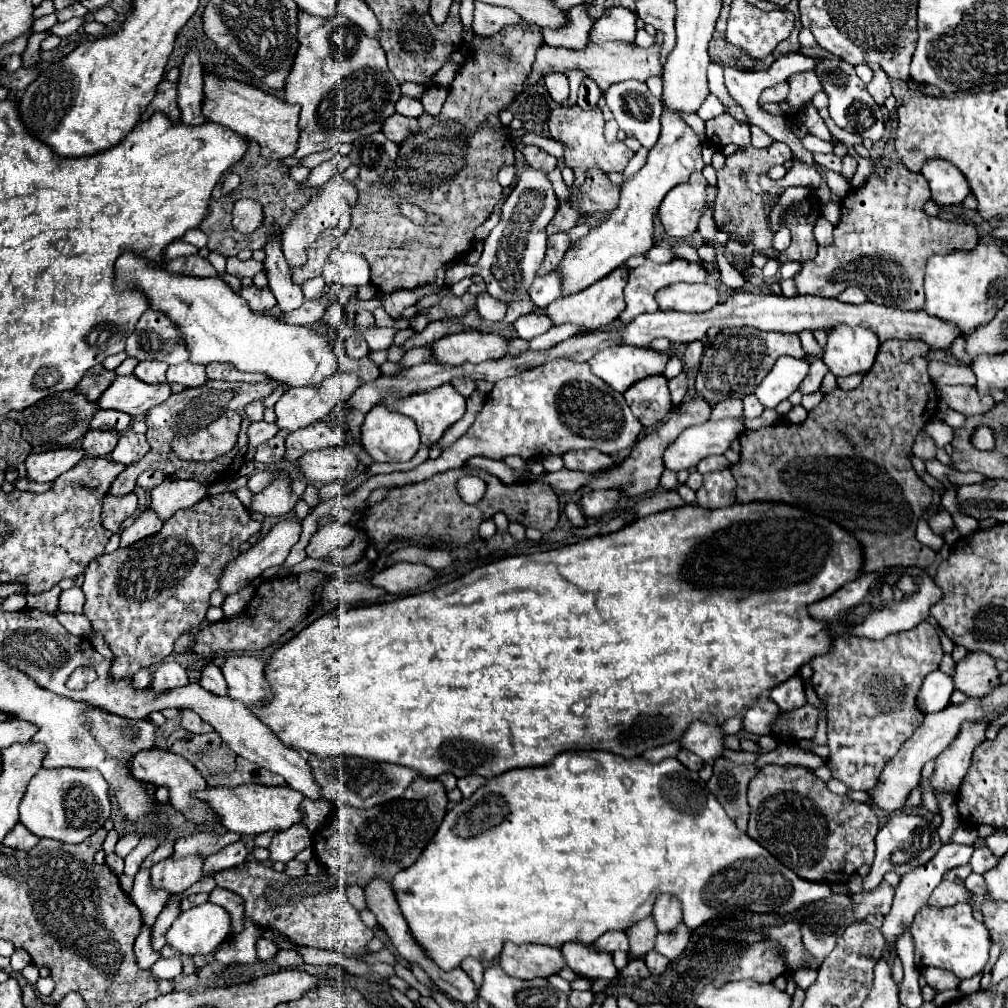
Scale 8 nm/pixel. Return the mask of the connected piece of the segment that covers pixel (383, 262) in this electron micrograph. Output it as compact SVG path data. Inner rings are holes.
M506 25L500 33L494 35L494 41L502 43L504 47L508 47L508 49L512 51L512 57L506 59L506 57L500 57L500 55L494 55L494 53L482 53L482 51L472 51L472 53L468 55L466 63L460 67L460 71L456 73L456 79L452 81L450 95L448 95L448 99L446 99L442 111L440 111L436 117L430 115L430 113L424 113L422 117L418 117L418 121L420 121L420 131L414 133L414 135L410 135L406 141L400 143L400 153L398 153L398 159L396 159L396 179L394 179L390 185L386 185L386 183L366 183L366 181L360 181L360 179L354 181L356 189L358 189L358 201L356 201L356 205L352 207L352 225L350 225L350 229L344 233L344 237L346 237L348 245L350 245L350 249L354 249L356 253L364 255L366 261L370 263L370 269L372 269L370 281L372 281L372 285L374 285L378 291L394 293L394 291L398 291L398 289L414 289L414 287L422 287L422 285L426 285L426 283L432 283L432 281L436 279L436 271L438 271L438 269L446 267L448 263L452 263L454 259L466 255L466 253L472 249L472 245L474 245L474 231L490 217L494 205L496 205L496 203L500 201L500 197L502 197L502 185L498 183L496 175L498 175L498 171L500 171L502 167L514 165L516 159L514 159L514 149L512 149L510 137L504 135L502 123L500 123L500 119L498 119L498 113L500 113L502 109L506 109L506 107L522 93L522 89L524 89L524 85L526 85L526 79L530 77L530 69L532 69L532 63L534 63L536 49L544 43L544 39L542 39L542 33L540 33L538 27L534 27L534 29L524 29L524 27L518 27L518 25ZM402 203L414 203L414 205L422 207L422 209L430 215L432 227L436 229L436 233L424 233L424 229L422 229L420 225L414 225L410 219L406 219L406 217L400 213L400 205L402 205Z

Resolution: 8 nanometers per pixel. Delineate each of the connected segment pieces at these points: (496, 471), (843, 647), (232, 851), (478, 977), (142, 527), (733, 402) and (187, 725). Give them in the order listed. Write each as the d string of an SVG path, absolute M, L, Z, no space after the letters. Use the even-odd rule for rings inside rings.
M475 456L470 458L466 465L470 468L483 469L490 474L498 477L505 484L511 484L517 479L513 469L508 467L504 461L486 459L485 457Z
M922 621L910 631L890 635L882 641L870 641L862 637L840 637L834 641L828 653L816 655L810 665L814 669L812 683L820 699L828 703L828 747L830 757L826 759L832 777L846 783L850 789L870 791L884 769L884 765L898 753L902 743L914 733L924 721L924 713L916 707L916 695L924 677L938 669L944 651L936 629Z
M232 843L232 845L226 845L224 849L220 849L218 853L206 857L204 861L204 867L202 867L202 879L206 877L214 877L216 873L220 871L226 871L226 869L234 869L234 867L240 867L246 859L248 851L244 847L244 843Z
M468 957L468 959L464 959L464 961L460 963L460 967L472 977L472 981L476 983L476 987L480 987L480 983L482 983L482 973L484 973L482 963L480 963L478 959L474 959L474 957Z
M144 509L136 519L134 523L122 531L120 535L120 547L128 547L132 545L134 541L142 539L142 537L148 537L148 535L154 535L162 529L162 519L156 517L154 509Z
M726 399L712 409L710 419L724 419L724 417L742 417L742 401L740 399Z
M188 709L180 711L180 725L182 729L190 731L190 733L210 733L212 727L208 723L204 723L196 713L190 713Z

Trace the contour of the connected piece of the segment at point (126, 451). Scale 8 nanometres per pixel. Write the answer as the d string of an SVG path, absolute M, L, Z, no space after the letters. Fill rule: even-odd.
M128 431L128 433L120 435L118 445L114 447L114 451L112 451L110 455L112 455L112 459L118 461L118 463L132 465L132 463L138 463L148 451L150 451L150 445L148 445L148 441L146 441L146 435Z

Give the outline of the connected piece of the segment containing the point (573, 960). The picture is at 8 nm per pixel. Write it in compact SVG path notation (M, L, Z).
M566 943L562 947L562 955L568 967L584 979L614 979L618 975L612 955L600 953L594 947L586 947L580 943Z

